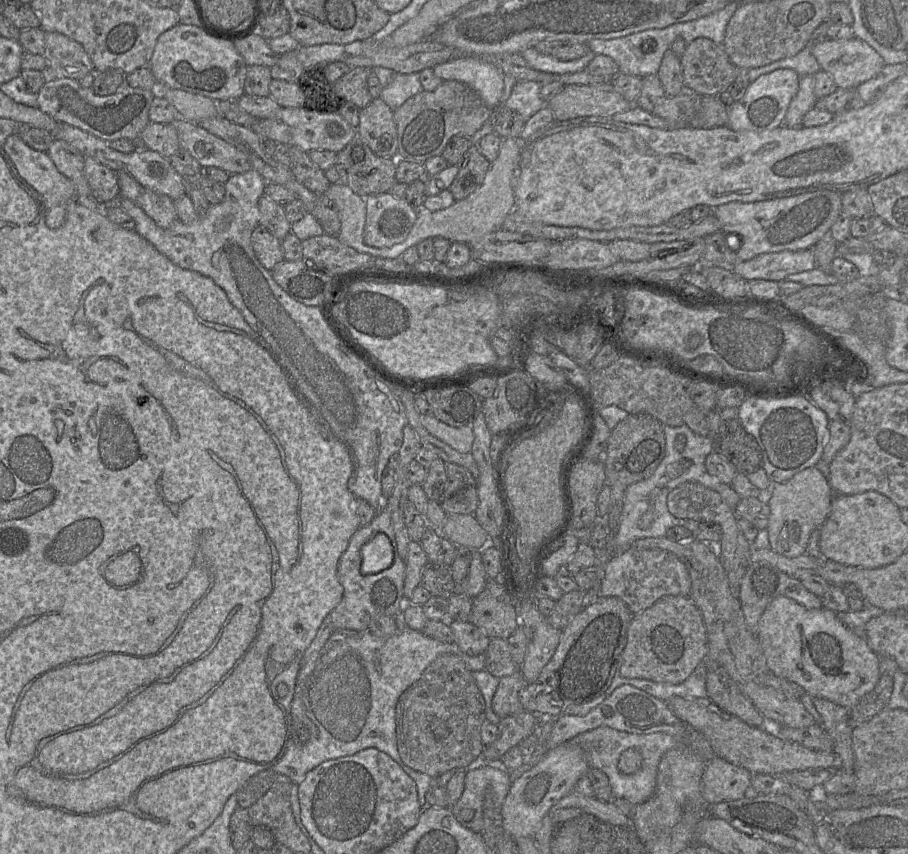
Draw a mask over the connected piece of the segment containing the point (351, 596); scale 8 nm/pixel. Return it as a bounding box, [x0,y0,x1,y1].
[330,502,406,631]

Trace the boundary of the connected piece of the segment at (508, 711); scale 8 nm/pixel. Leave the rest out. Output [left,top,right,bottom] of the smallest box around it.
[492,671,526,719]

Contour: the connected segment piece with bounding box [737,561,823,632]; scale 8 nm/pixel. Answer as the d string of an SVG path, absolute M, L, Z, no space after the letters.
M768 562L751 563L737 589L745 622L751 631L755 632L764 610L778 596L790 598L807 609L823 608L821 598L805 588L800 580L790 577Z

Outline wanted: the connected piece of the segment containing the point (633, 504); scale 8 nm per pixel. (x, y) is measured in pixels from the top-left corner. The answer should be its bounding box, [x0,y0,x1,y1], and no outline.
[613,425,742,554]

